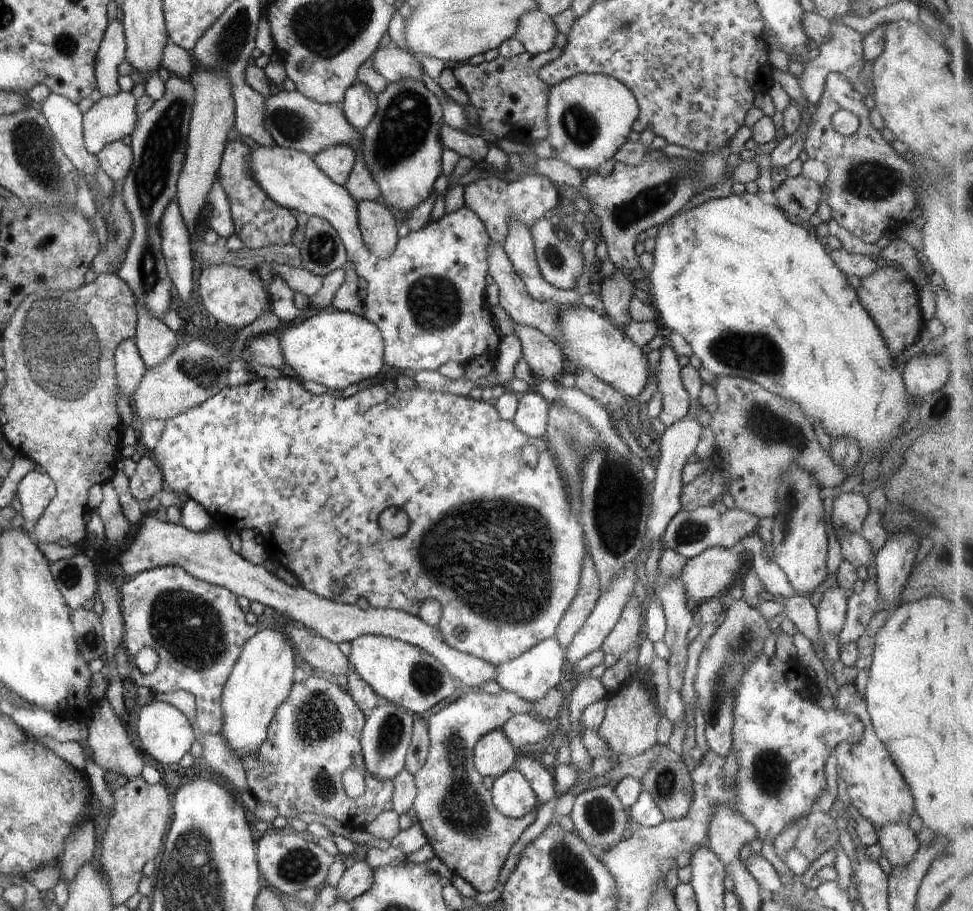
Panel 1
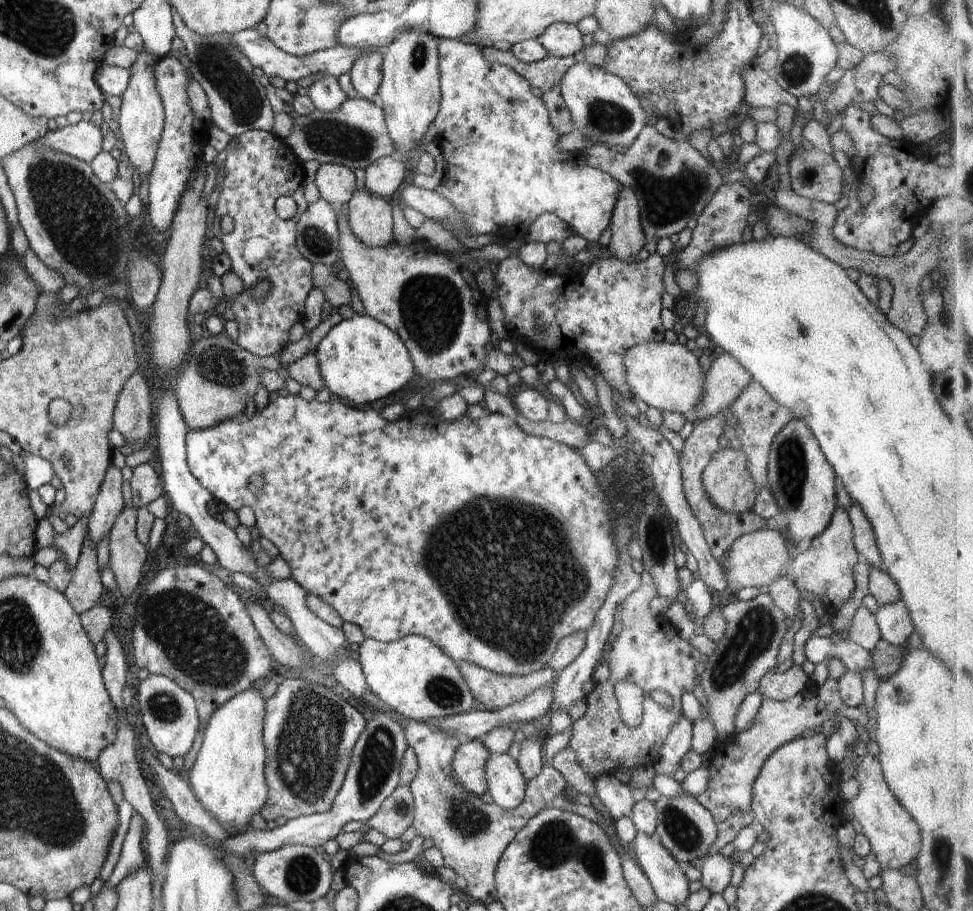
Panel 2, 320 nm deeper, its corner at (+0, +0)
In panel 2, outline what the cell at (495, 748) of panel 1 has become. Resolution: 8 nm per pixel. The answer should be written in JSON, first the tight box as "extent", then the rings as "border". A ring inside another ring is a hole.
{"extent":[451,739,490,797],"border":[[[481,739],[459,744],[451,764],[453,779],[464,790],[481,797],[487,790],[483,768],[489,756],[490,752]]]}

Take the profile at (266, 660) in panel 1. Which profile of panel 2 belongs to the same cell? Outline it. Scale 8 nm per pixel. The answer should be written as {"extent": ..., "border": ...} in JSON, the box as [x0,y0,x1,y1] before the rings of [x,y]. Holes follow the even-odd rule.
{"extent":[186,687,269,833],"border":[[[251,687],[218,707],[209,719],[202,746],[186,777],[196,800],[228,832],[240,833],[242,828],[251,828],[252,817],[261,811],[269,797],[263,743],[265,702],[260,691]]]}

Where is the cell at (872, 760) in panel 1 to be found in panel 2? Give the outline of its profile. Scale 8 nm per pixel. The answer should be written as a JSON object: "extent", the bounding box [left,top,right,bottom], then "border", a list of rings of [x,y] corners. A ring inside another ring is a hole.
{"extent":[844,754,921,872],"border":[[[868,754],[865,757],[855,759],[855,775],[854,777],[860,783],[860,792],[856,798],[850,802],[846,802],[844,809],[844,817],[846,820],[857,825],[857,828],[862,834],[867,836],[871,846],[872,855],[881,866],[882,872],[884,869],[900,869],[902,866],[913,864],[917,858],[921,847],[921,834],[915,820],[906,812],[906,809],[898,802],[898,799],[892,794],[890,787],[884,778],[883,768],[878,758]]]}

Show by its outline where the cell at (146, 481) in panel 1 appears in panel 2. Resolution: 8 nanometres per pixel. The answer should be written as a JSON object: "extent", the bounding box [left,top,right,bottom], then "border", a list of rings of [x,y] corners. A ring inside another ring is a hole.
{"extent":[130,463,164,508],"border":[[[142,463],[134,467],[130,484],[133,506],[136,508],[145,507],[159,496],[164,496],[160,477],[153,464]]]}

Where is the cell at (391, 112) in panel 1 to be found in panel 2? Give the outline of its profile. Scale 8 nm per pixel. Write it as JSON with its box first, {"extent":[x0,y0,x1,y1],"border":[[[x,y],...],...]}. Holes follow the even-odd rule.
{"extent":[349,30,441,161],"border":[[[417,30],[402,32],[386,48],[363,49],[349,70],[358,96],[371,100],[378,93],[390,136],[404,161],[439,111],[441,90],[437,44],[438,38],[431,34]]]}

